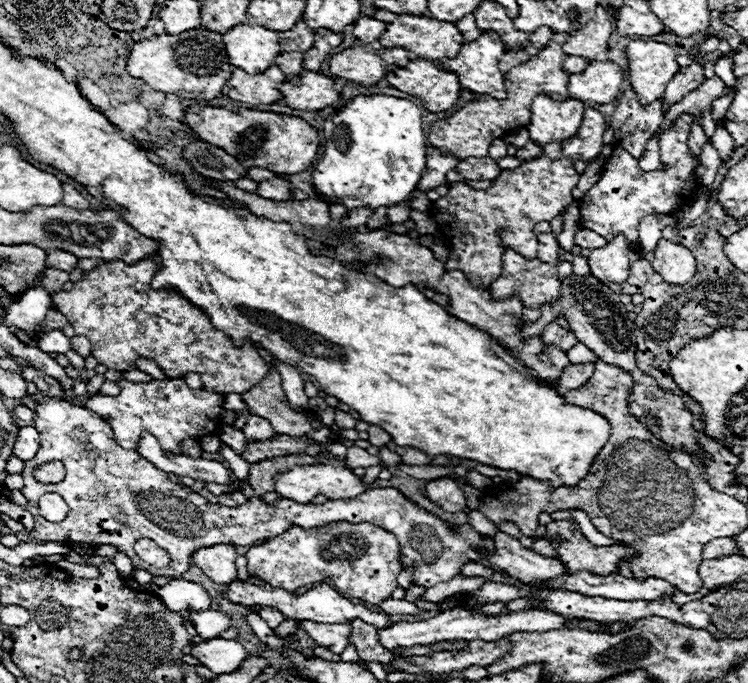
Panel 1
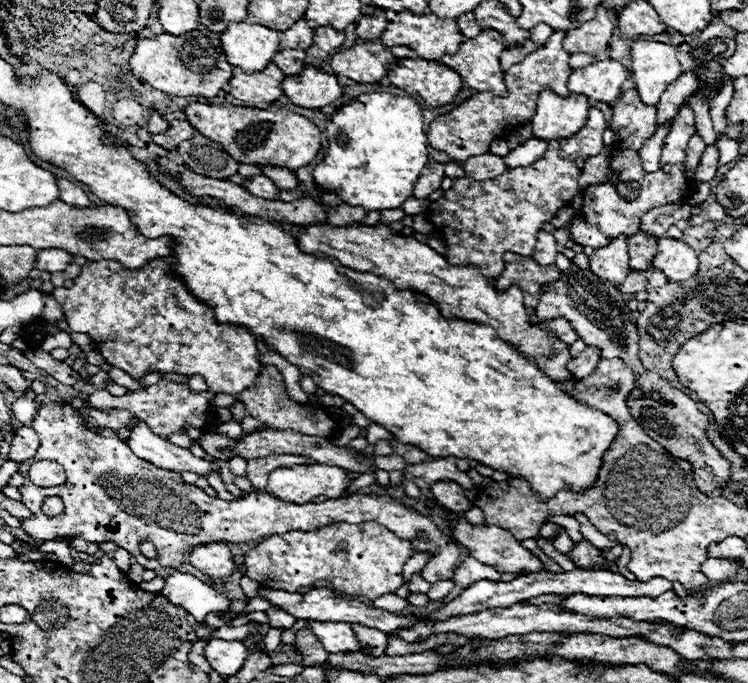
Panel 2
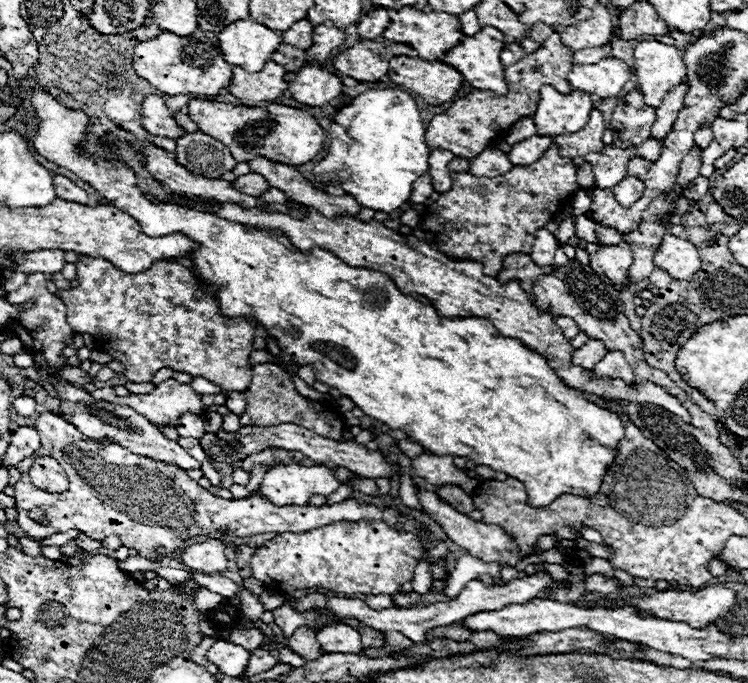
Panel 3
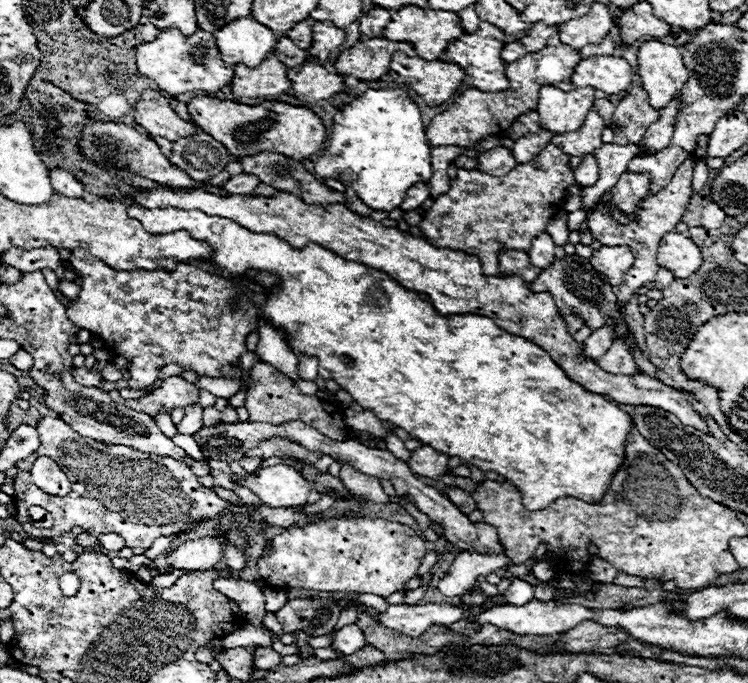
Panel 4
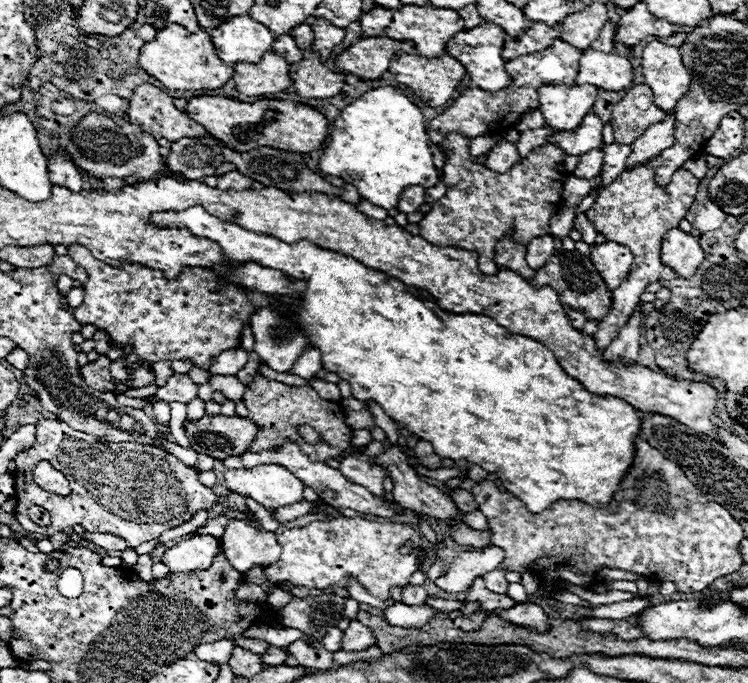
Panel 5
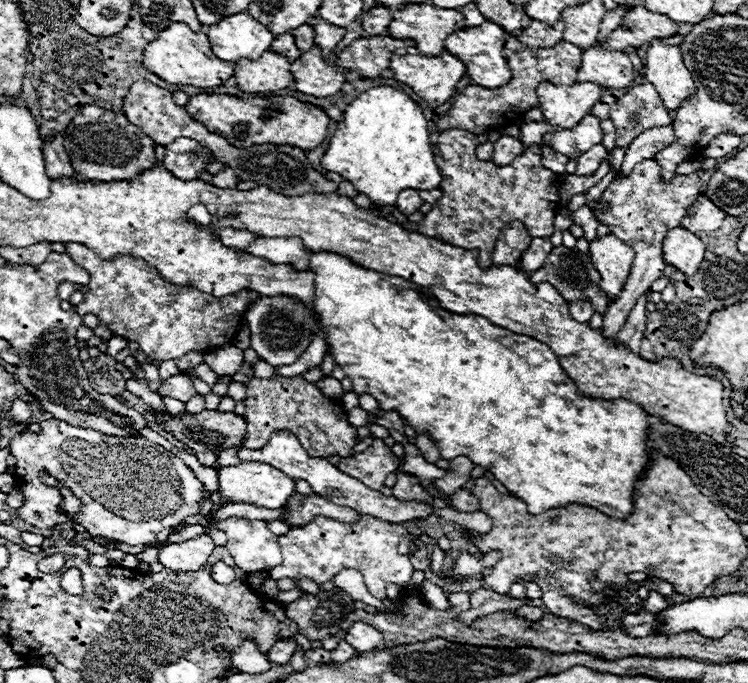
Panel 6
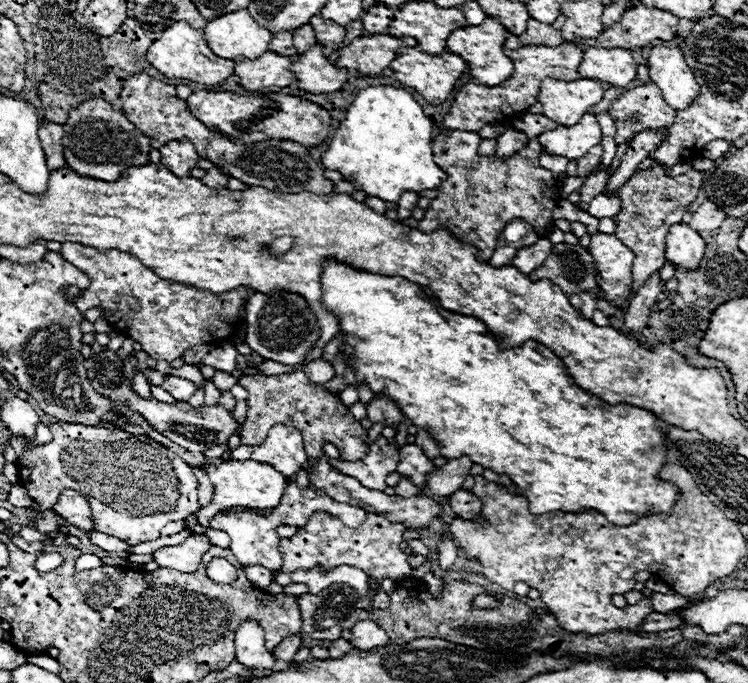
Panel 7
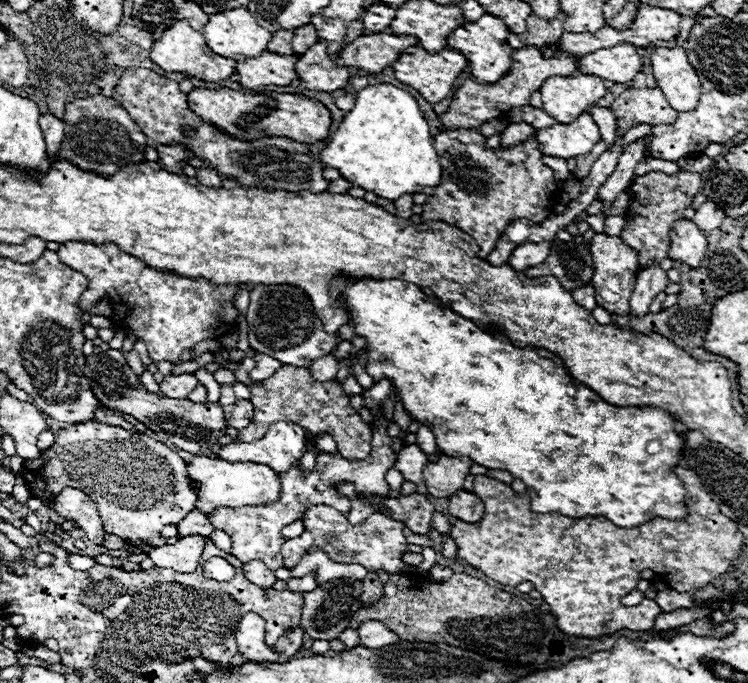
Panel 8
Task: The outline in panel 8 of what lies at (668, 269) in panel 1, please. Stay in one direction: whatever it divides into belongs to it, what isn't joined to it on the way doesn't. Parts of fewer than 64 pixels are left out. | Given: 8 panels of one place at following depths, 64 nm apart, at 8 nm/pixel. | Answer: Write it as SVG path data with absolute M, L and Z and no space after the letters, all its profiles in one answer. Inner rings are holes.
M680 218L676 224L672 224L672 248L668 250L668 256L672 260L688 264L690 268L698 268L706 248L708 240L692 220Z

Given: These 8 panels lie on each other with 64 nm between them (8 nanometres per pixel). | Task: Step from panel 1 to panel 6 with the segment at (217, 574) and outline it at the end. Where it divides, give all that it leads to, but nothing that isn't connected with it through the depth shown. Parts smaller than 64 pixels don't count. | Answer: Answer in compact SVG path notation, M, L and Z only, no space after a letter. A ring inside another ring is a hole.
M200 534L192 540L186 540L182 544L170 544L160 548L158 552L158 562L168 568L168 570L182 570L182 572L194 572L200 570L210 552L214 550L214 542L210 536Z

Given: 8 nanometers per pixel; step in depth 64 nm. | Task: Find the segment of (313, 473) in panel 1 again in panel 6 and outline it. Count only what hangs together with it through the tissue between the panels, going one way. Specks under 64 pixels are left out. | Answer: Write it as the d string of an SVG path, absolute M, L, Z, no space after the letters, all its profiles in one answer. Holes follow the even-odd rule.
M240 462L236 466L220 466L218 486L220 486L220 498L224 500L224 504L244 502L244 504L254 504L264 508L282 508L288 496L292 496L292 492L296 490L296 484L290 476L262 462Z

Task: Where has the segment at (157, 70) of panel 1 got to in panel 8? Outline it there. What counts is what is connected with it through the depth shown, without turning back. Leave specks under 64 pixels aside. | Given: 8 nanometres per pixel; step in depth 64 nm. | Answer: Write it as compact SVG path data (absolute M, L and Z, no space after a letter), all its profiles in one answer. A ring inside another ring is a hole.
M176 20L168 30L162 32L162 38L156 40L150 50L150 60L166 72L184 72L188 76L194 76L206 82L222 82L236 72L236 60L214 54L206 46L204 36L198 30L194 30L188 24L188 20Z

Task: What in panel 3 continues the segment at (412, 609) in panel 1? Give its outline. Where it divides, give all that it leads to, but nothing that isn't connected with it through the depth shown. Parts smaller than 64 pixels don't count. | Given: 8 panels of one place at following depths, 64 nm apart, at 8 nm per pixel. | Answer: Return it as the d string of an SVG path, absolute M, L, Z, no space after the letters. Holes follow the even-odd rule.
M366 596L366 600L364 600L370 608L374 608L374 610L384 610L384 608L392 608L394 604L392 604L392 596Z

